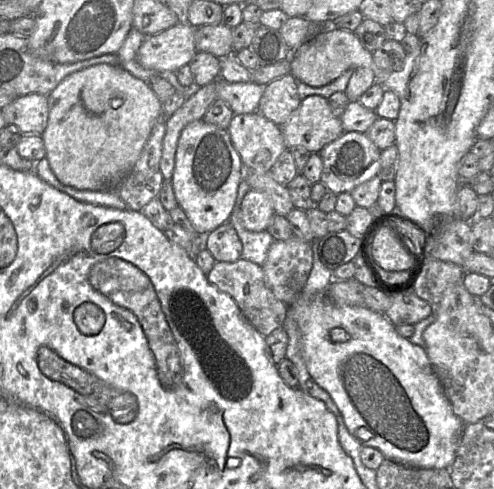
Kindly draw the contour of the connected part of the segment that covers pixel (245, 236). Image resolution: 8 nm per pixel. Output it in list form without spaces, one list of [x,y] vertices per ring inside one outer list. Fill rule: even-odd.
[[[244,169],[244,177],[239,183],[236,201],[229,222],[236,230],[242,242],[243,250],[241,258],[262,266],[267,257],[269,247],[275,239],[267,231],[252,232],[242,225],[240,207],[244,196],[251,189],[245,179],[245,171]]]

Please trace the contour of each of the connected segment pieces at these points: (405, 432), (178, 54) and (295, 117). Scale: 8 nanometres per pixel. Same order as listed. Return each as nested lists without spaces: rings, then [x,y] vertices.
[[[321,294],[316,295],[314,298],[302,298],[299,296],[291,305],[288,305],[288,307],[290,316],[296,321],[301,332],[301,353],[310,376],[330,395],[342,414],[348,432],[362,447],[374,447],[378,449],[386,459],[412,467],[434,469],[451,467],[466,423],[454,413],[451,402],[423,347],[415,345],[409,339],[400,336],[395,330],[395,325],[393,325],[384,314],[380,314],[364,305],[337,306],[329,300],[326,294]]]
[[[181,20],[167,30],[146,36],[137,53],[138,63],[150,70],[176,72],[189,64],[197,53],[195,30]]]
[[[319,95],[304,98],[281,130],[287,149],[304,147],[310,153],[319,152],[344,133],[341,120],[332,113],[328,99]]]

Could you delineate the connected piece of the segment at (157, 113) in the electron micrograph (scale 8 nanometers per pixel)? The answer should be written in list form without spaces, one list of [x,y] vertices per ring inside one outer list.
[[[97,64],[64,78],[49,93],[49,117],[42,133],[46,158],[57,179],[78,190],[112,191],[132,170],[150,136],[154,124],[163,119],[161,101],[149,84],[121,66]]]

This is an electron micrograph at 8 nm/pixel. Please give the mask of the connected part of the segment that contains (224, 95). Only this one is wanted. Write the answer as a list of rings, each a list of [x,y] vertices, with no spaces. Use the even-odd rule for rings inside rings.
[[[219,80],[217,98],[223,100],[234,114],[258,111],[264,86],[254,82],[228,83]]]

